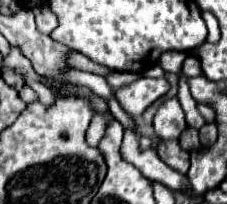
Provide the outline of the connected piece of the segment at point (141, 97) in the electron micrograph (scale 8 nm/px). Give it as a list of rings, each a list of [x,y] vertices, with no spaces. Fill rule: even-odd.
[[[149,78],[149,84],[147,80],[145,80],[145,86],[143,86],[143,80],[131,82],[129,88],[117,90],[115,96],[129,116],[139,116],[145,112],[147,106],[151,106],[167,90],[169,90],[169,84],[165,78]]]

